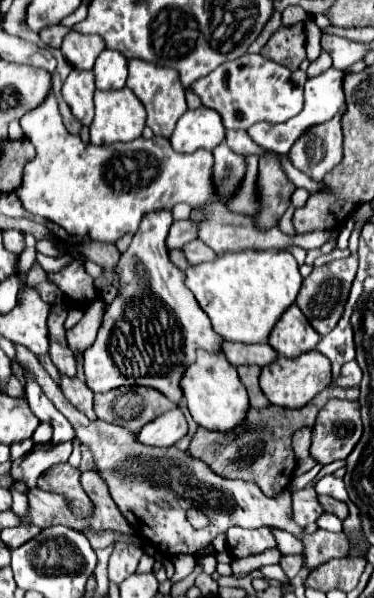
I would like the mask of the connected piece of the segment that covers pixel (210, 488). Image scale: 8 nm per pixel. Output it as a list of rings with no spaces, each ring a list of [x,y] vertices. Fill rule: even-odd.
[[[17,344],[17,362],[25,364],[37,376],[37,382],[43,388],[45,396],[73,424],[73,430],[77,432],[77,440],[89,446],[101,478],[107,482],[117,508],[127,518],[133,532],[141,536],[143,540],[151,542],[161,554],[169,554],[169,556],[195,554],[199,548],[213,542],[213,538],[219,532],[225,532],[231,526],[241,526],[241,528],[275,526],[275,528],[281,528],[293,534],[295,538],[303,542],[303,558],[309,570],[319,568],[331,558],[347,556],[349,548],[347,548],[347,540],[343,532],[333,534],[327,530],[317,530],[313,534],[305,534],[305,530],[291,518],[291,492],[289,490],[281,492],[281,496],[277,498],[267,498],[257,488],[257,484],[221,478],[215,472],[211,472],[205,462],[193,460],[189,452],[181,452],[173,446],[153,448],[153,446],[137,444],[137,440],[133,440],[135,436],[133,432],[121,426],[105,424],[101,420],[89,420],[85,414],[81,414],[71,402],[67,402],[57,382],[45,372],[45,368],[37,362],[33,352],[29,352],[27,348],[21,348],[19,344]],[[191,506],[203,508],[211,516],[211,528],[195,530],[187,522],[187,510]]]

